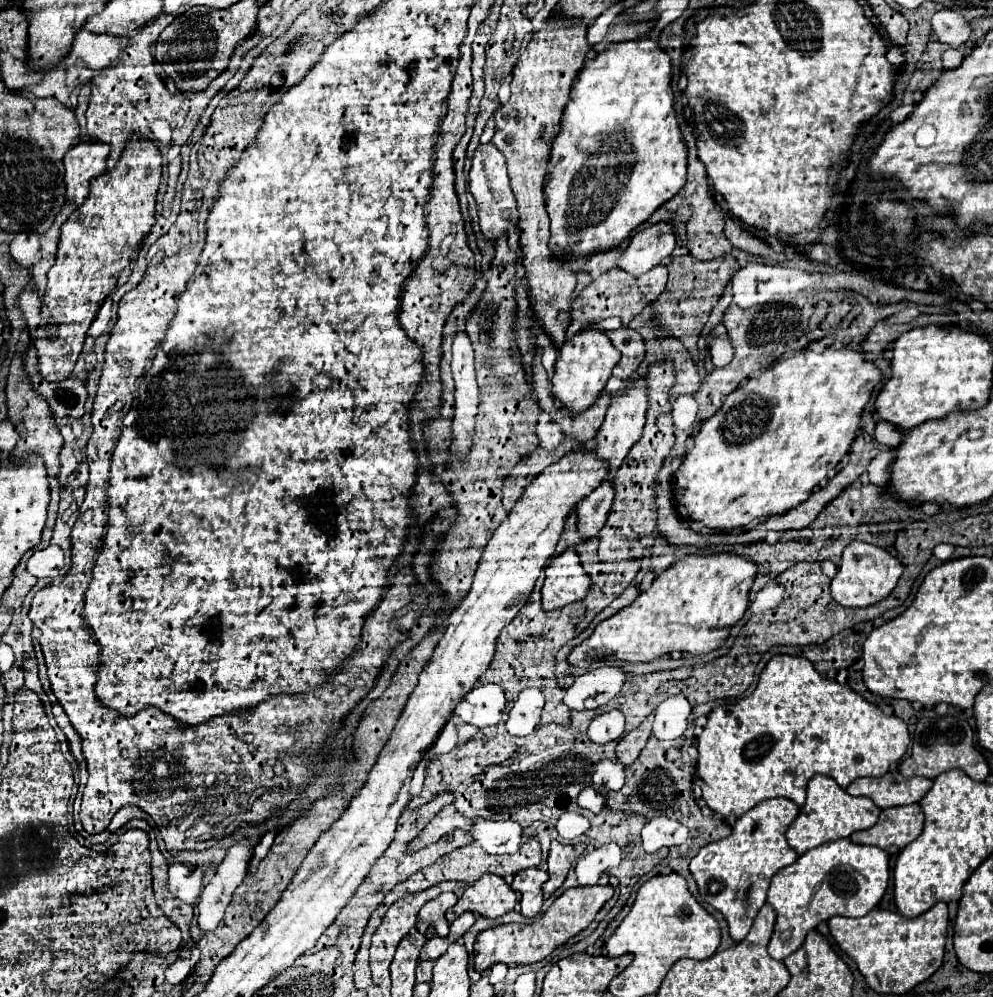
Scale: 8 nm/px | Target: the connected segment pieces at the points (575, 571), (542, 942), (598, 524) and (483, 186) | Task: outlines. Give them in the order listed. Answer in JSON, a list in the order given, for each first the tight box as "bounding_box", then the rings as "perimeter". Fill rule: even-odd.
[{"bounding_box":[542,547,592,611],"perimeter":[[[568,547],[558,555],[550,567],[546,567],[546,579],[542,587],[542,609],[552,611],[574,601],[584,599],[592,585],[592,579],[582,569],[578,553]]]},{"bounding_box":[474,885,614,973],"perimeter":[[[610,885],[600,887],[572,887],[566,889],[554,903],[552,907],[538,919],[538,923],[530,925],[498,925],[494,929],[482,931],[482,935],[476,937],[474,943],[474,969],[478,973],[490,969],[494,963],[504,963],[504,965],[528,965],[528,963],[538,963],[546,959],[556,947],[564,945],[570,937],[578,935],[584,931],[596,917],[596,913],[610,901],[614,895],[614,889]]]},{"bounding_box":[578,481,614,539],"perimeter":[[[604,481],[596,491],[592,491],[584,503],[578,505],[578,531],[582,537],[590,539],[598,535],[604,527],[614,501],[614,483]]]},{"bounding_box":[470,143,518,241],"perimeter":[[[494,143],[480,145],[474,153],[472,159],[472,169],[470,169],[470,193],[476,199],[476,209],[480,217],[480,231],[484,239],[488,241],[498,241],[500,237],[506,237],[512,227],[518,225],[518,209],[516,209],[516,199],[510,189],[510,179],[506,171],[506,157]]]}]

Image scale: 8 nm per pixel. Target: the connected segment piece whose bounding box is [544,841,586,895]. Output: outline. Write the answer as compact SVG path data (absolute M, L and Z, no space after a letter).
M552 841L550 855L548 855L548 875L550 875L550 879L544 885L544 893L552 895L564 883L564 879L568 875L568 869L582 855L584 849L586 849L586 845L582 845L582 843L562 845L558 841Z

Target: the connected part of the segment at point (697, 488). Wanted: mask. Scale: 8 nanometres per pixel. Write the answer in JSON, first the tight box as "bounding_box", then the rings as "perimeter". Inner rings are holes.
{"bounding_box":[674,347,880,531],"perimeter":[[[828,347],[824,353],[806,351],[796,365],[774,365],[758,373],[756,379],[740,383],[736,391],[726,397],[720,411],[700,425],[700,433],[694,437],[694,449],[686,453],[682,469],[674,475],[674,489],[680,493],[674,495],[676,503],[686,509],[690,521],[698,521],[712,531],[746,527],[754,523],[754,519],[782,515],[804,503],[828,477],[828,471],[850,451],[856,431],[860,429],[862,409],[880,379],[880,369],[866,361],[862,351]],[[726,433],[750,433],[752,439],[740,445],[728,443]]]}

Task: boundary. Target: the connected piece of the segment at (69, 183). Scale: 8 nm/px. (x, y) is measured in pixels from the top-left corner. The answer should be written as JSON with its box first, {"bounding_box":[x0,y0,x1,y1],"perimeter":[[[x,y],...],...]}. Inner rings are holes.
{"bounding_box":[64,141,110,205],"perimeter":[[[82,141],[72,147],[64,157],[64,183],[66,195],[76,203],[82,205],[90,191],[90,181],[100,177],[106,171],[106,159],[110,155],[108,143],[96,141]]]}

